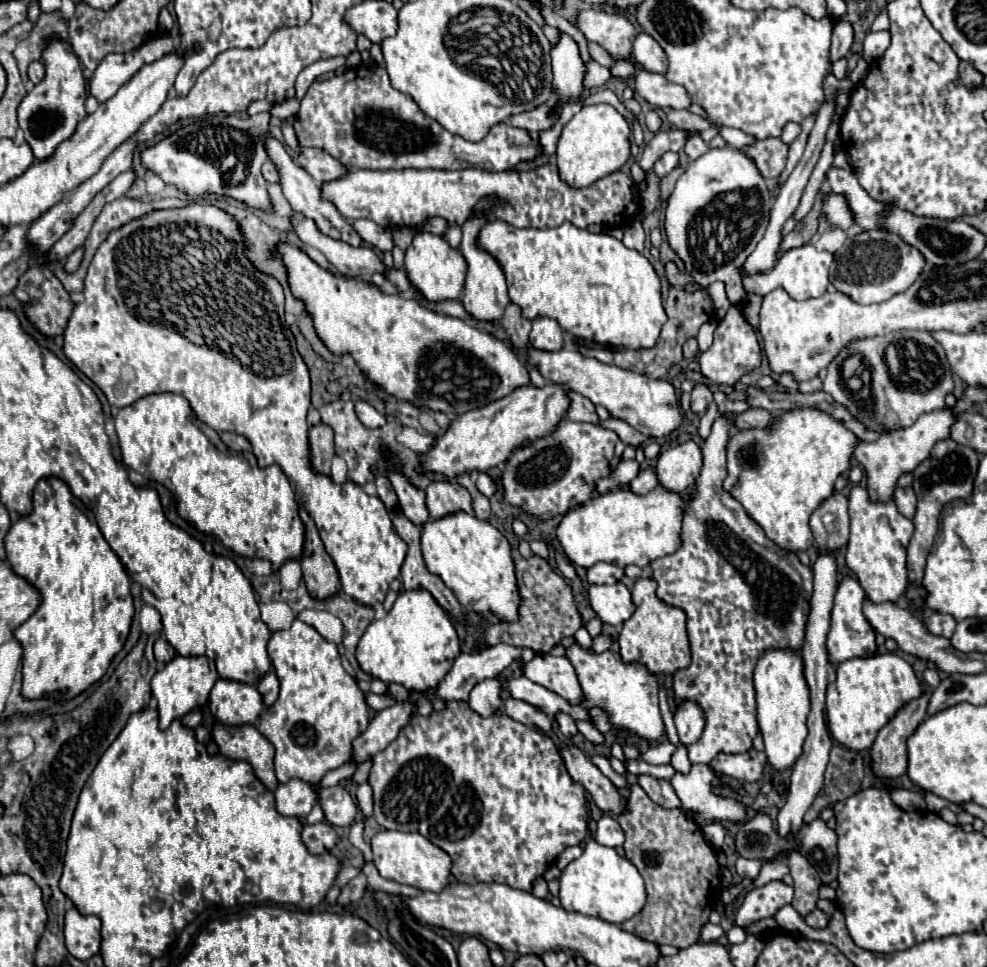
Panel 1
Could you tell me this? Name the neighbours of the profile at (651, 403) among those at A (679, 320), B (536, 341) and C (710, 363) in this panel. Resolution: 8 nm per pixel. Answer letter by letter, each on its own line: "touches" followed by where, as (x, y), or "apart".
A: touches (606, 362)
B: touches (546, 350)
C: apart

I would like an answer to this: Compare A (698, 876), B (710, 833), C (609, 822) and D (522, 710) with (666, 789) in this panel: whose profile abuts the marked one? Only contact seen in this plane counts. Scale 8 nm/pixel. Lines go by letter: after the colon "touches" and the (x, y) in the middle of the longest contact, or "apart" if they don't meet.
A: touches (651, 798)
B: apart
C: apart
D: apart

